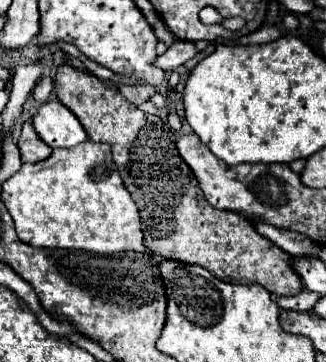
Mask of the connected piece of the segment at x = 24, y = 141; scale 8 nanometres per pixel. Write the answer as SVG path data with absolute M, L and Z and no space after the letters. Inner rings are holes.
M27 119L27 123L21 127L19 151L21 151L23 163L37 163L37 161L43 161L51 155L51 147L47 147L33 129L35 129L33 119Z

